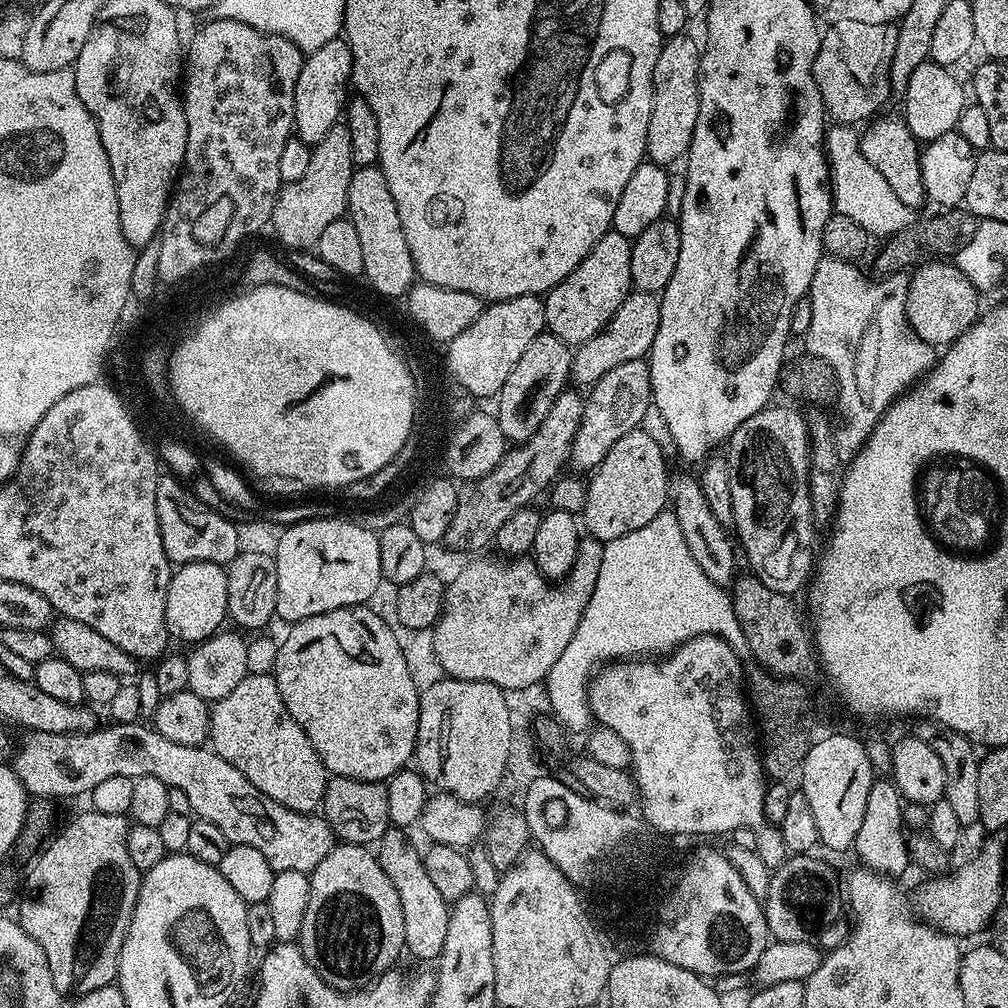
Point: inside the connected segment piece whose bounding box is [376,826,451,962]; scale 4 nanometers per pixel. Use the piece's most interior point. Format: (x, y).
(425, 914)

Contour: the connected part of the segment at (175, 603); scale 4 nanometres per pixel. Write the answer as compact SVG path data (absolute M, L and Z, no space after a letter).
M194 562L179 565L172 573L172 581L166 590L166 626L169 637L185 640L188 646L195 646L202 640L209 640L215 632L221 631L228 620L228 595L226 594L227 571L214 562Z

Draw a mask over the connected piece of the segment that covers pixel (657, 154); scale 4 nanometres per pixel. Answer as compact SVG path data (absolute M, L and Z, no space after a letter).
M689 34L667 37L660 45L658 62L652 75L652 109L650 126L646 130L646 156L653 164L672 166L675 160L683 161L694 138L694 125L698 122L698 86L700 85L701 45Z

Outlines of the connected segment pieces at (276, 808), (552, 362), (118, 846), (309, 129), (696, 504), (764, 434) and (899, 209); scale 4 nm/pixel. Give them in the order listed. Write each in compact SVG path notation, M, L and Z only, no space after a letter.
M144 722L134 724L118 724L109 723L109 728L104 726L97 727L94 732L67 732L66 734L46 734L45 732L28 732L25 740L19 741L18 747L15 749L14 755L10 760L10 767L16 772L16 776L22 782L24 789L28 792L29 797L36 796L80 796L90 794L94 790L94 786L98 786L98 782L104 781L106 778L118 778L119 776L149 776L150 778L159 778L162 782L166 782L168 788L174 790L182 790L187 795L187 801L192 807L191 815L193 817L205 820L206 822L214 822L214 826L218 826L218 830L222 830L222 834L226 834L229 845L241 844L242 846L254 846L254 850L259 850L266 857L266 862L270 862L270 866L275 872L285 872L286 870L298 870L299 872L311 873L318 866L318 862L322 862L322 858L326 858L326 854L330 854L330 850L334 846L334 837L332 828L328 825L323 815L313 814L311 812L295 812L286 806L282 806L278 802L274 802L274 798L266 798L266 794L262 794L262 790L258 790L258 786L254 786L250 782L250 778L246 778L246 774L242 774L242 770L234 770L234 766L230 766L230 762L226 762L226 758L222 758L216 752L212 751L208 746L182 746L178 742L170 742L170 738L162 738L162 734L156 732L155 727L149 726Z
M543 331L526 346L522 358L514 365L514 370L506 377L506 382L498 394L500 405L494 408L494 415L500 422L500 429L505 441L519 446L529 440L542 426L546 414L554 406L561 392L569 387L572 375L573 349L562 338L558 338L550 331Z
M85 810L47 841L48 849L46 844L39 853L41 856L37 858L36 865L29 870L28 877L24 880L24 888L22 884L22 895L18 900L18 922L26 930L26 934L30 934L30 938L34 938L38 946L42 946L42 954L46 954L46 962L54 978L54 986L61 994L68 994L75 988L77 993L83 994L115 981L122 942L132 921L134 906L138 902L136 890L142 879L138 866L134 866L134 861L126 850L129 827L128 816Z
M337 38L326 42L324 46L315 46L304 58L304 65L298 74L298 82L294 86L294 136L309 146L315 146L330 134L336 124L341 123L345 107L350 99L350 85L352 84L352 51L347 40Z
M673 475L670 480L670 496L670 508L678 518L682 538L686 538L686 546L690 550L694 562L698 562L698 566L702 566L702 574L706 574L706 578L710 578L710 582L715 584L731 585L738 576L738 570L736 570L737 549L734 547L734 540L729 529L724 528L722 522L718 522L718 518L714 518L714 514L706 502L706 494L702 494L699 479L695 475Z
M766 407L758 414L754 414L754 418L746 418L746 422L742 422L742 426L738 426L738 430L734 430L732 437L726 442L726 455L728 457L728 465L730 466L730 495L734 501L734 522L736 523L734 529L735 539L738 541L742 552L742 547L744 547L745 554L749 556L748 564L752 567L749 568L751 575L760 579L770 590L774 590L778 594L789 598L795 597L795 592L800 587L801 591L809 583L810 577L813 575L814 552L812 556L812 539L818 535L812 518L812 503L808 497L808 454L810 451L810 445L808 443L808 421L805 413L803 411L800 413L799 410L801 411L801 409L799 407L796 408Z
M833 123L826 132L826 151L828 153L828 170L832 181L834 208L837 213L853 222L858 222L869 237L887 238L906 230L915 224L918 216L913 208L901 202L894 189L886 183L886 178L866 162L860 149L861 133L853 125Z

